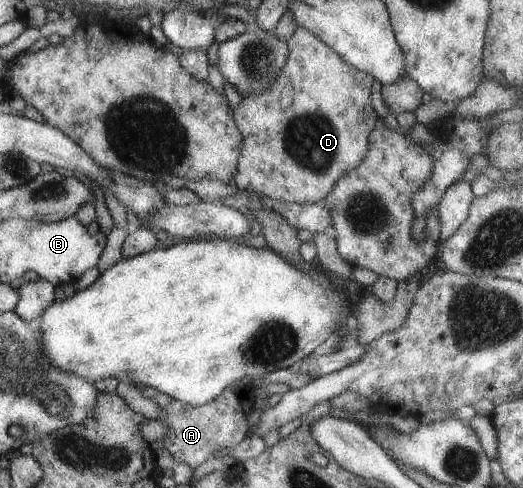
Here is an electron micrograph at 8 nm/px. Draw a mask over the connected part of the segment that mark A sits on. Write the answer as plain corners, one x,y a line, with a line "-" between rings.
244,376
226,386
213,400
202,405
188,405
170,396
165,396
151,387
140,387
143,398
159,406
159,420
169,428
162,447
171,454
173,462
189,468
191,472
205,460
213,457
213,451
232,447
248,434
246,416
253,409
255,394
254,376

